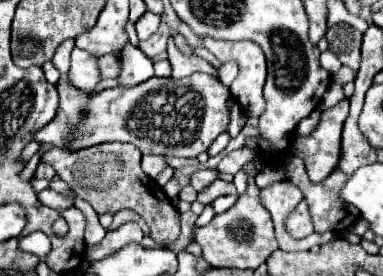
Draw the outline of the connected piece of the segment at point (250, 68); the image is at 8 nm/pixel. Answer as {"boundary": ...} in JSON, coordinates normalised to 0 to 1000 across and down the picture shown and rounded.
{"boundary":[[[530,138],[530,159],[582,232],[587,225],[624,232],[624,268],[598,319],[603,348],[634,391],[645,428],[681,420],[692,399],[687,312],[697,275],[687,181],[666,152],[582,152],[556,138]]]}

